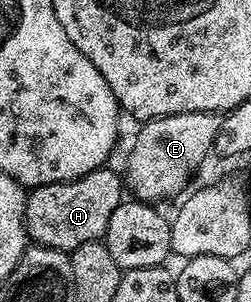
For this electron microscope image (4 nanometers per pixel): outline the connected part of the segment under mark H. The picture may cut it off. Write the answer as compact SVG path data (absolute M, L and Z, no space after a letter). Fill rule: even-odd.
M108 166L96 168L91 174L83 174L83 178L75 178L71 182L55 182L40 184L32 189L25 198L25 234L33 244L42 244L44 248L57 248L60 252L70 253L74 248L83 246L83 242L101 240L107 230L107 222L111 222L111 214L115 214L115 206L123 199L123 180Z

